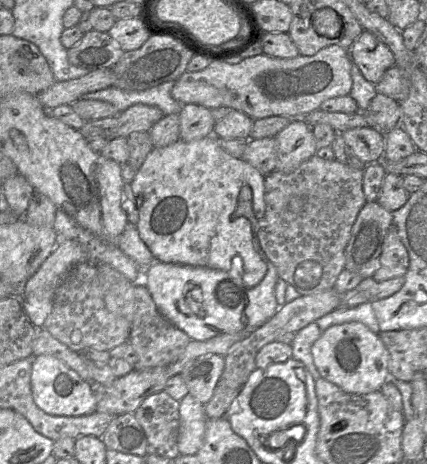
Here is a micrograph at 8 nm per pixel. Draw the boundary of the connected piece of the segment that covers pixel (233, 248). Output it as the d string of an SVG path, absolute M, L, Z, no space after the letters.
M214 135L194 141L183 141L179 139L175 143L168 146L153 147L142 166L133 174L130 185L136 198L136 206L139 216L139 220L135 226L140 238L151 251L155 261L191 267L223 270L228 273L239 285L246 288L253 288L263 280L267 272L267 265L255 251L255 243L258 221L264 217L266 211L264 198L265 175L242 158L235 158L227 153L220 146L218 138Z

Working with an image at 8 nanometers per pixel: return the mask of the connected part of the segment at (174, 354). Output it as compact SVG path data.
M143 283L136 284L135 297L135 313L128 340L137 353L137 363L133 369L145 370L175 361L191 341L191 338L160 313Z

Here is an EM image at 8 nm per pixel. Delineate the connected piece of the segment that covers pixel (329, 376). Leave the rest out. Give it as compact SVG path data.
M347 322L329 327L314 342L311 353L321 377L349 393L366 394L380 391L382 384L391 378L388 371L388 351L384 343L378 334L360 322Z

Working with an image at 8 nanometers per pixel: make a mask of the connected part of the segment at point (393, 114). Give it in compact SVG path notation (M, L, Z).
M377 93L368 109L363 112L371 128L388 133L401 123L400 102Z

